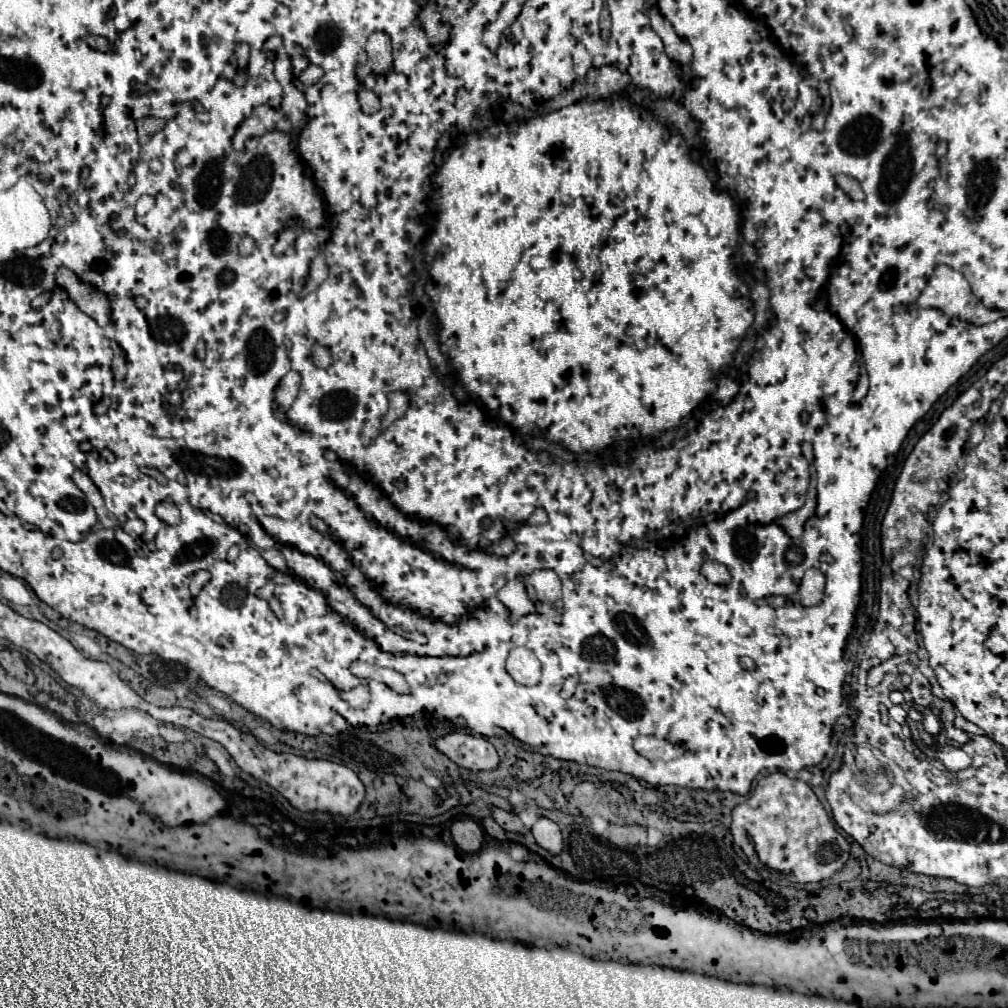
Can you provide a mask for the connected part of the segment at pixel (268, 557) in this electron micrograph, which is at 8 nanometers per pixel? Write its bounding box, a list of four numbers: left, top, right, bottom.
[261,549,287,573]

